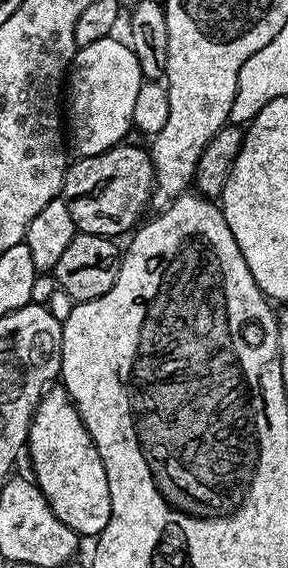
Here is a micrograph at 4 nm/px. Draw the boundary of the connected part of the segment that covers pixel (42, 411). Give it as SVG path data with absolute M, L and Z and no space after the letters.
M52 384L43 391L43 399L39 402L39 407L35 409L35 415L27 433L25 450L28 455L31 453L32 472L30 471L30 473L33 475L33 481L38 484L49 508L53 508L57 520L61 520L61 524L65 524L80 536L86 536L86 534L98 536L111 519L109 480L105 472L105 464L97 452L95 442L89 436L77 408L71 403L67 389L62 384Z

